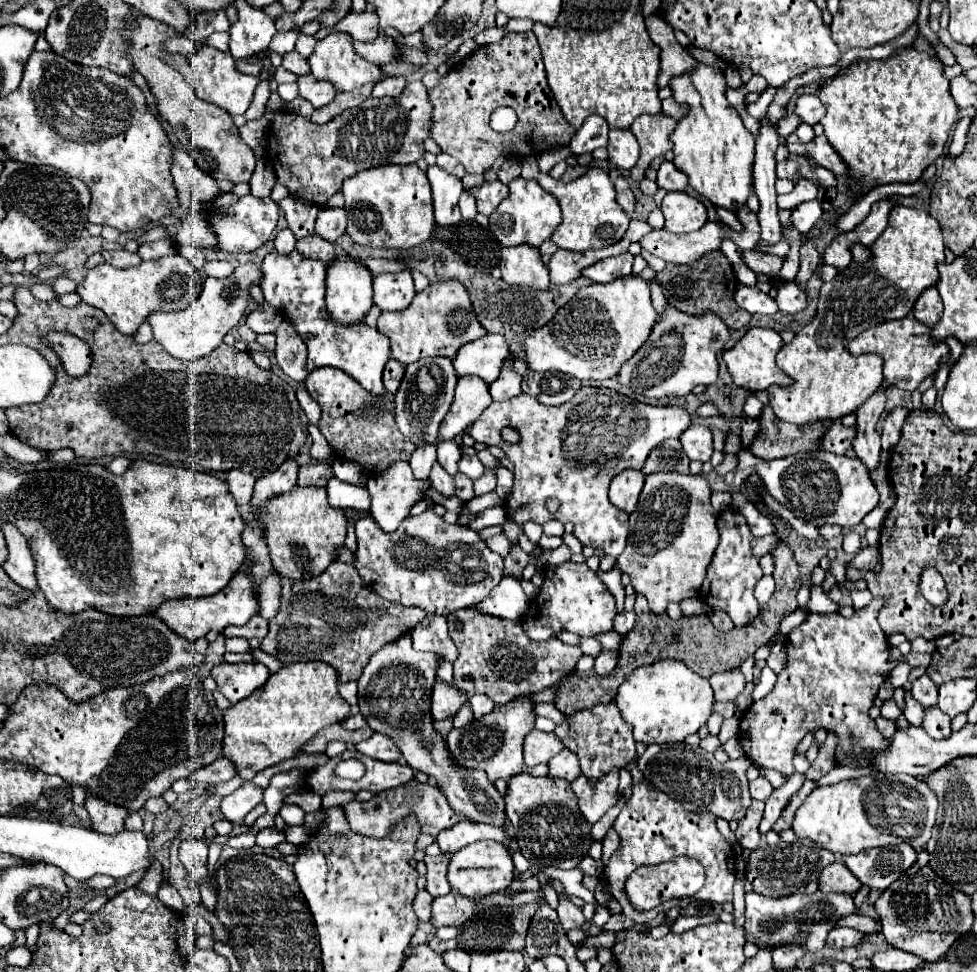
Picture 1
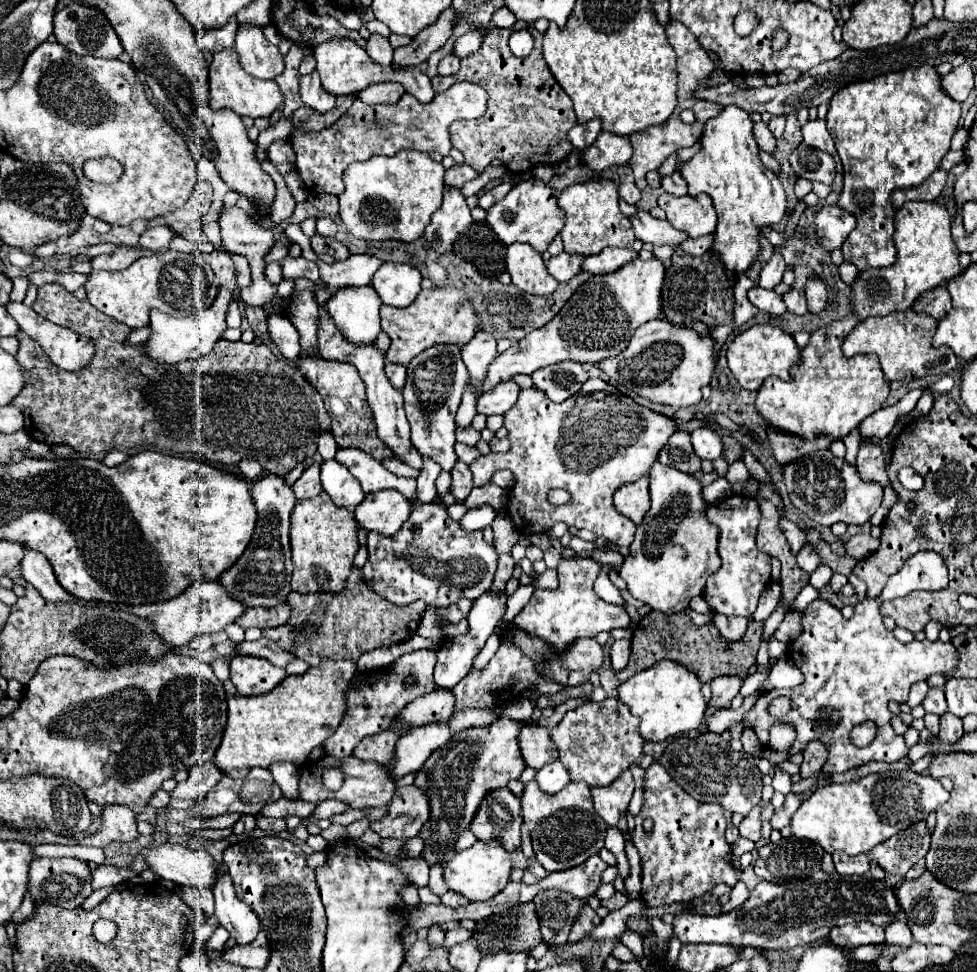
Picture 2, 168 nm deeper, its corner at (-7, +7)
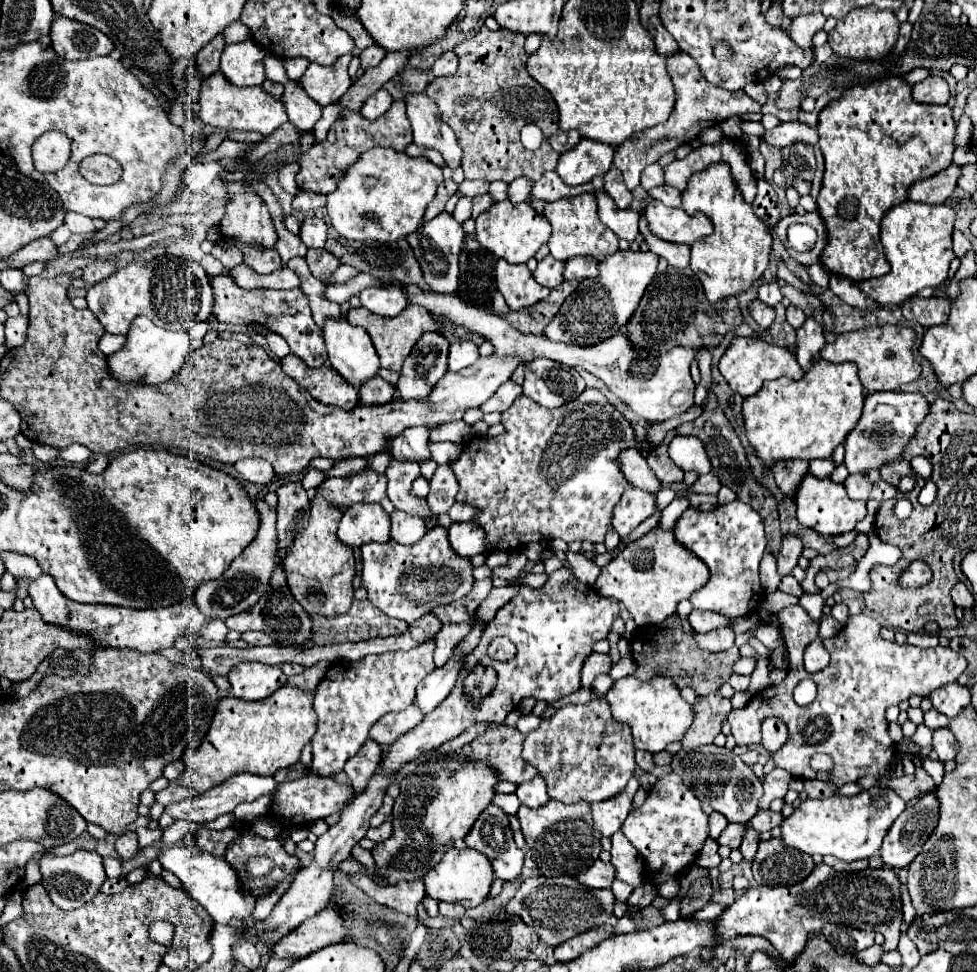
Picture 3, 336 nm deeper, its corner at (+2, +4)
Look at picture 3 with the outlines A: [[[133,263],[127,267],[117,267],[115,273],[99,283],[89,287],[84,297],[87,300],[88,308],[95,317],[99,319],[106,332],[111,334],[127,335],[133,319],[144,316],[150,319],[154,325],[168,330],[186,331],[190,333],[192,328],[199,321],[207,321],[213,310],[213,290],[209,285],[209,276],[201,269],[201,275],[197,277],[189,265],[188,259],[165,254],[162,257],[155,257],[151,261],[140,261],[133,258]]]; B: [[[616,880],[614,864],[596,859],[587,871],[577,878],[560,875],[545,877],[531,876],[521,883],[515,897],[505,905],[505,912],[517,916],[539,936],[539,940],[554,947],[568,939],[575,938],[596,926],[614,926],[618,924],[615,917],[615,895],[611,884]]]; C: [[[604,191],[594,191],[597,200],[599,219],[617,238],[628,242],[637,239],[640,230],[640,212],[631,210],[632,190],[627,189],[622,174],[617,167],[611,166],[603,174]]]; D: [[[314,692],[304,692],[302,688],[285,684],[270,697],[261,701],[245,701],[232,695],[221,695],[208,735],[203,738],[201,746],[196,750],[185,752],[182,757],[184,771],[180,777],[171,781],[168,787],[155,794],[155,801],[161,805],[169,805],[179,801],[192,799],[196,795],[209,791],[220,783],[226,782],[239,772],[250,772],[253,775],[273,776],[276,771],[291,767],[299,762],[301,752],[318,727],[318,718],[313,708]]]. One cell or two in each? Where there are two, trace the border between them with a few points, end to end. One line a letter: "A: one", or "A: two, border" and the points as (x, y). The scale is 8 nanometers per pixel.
A: one
B: two, border (575, 878), (585, 886), (610, 888)
C: two, border (604, 191), (617, 206), (629, 208)
D: two, border (174, 780), (187, 786), (196, 794)

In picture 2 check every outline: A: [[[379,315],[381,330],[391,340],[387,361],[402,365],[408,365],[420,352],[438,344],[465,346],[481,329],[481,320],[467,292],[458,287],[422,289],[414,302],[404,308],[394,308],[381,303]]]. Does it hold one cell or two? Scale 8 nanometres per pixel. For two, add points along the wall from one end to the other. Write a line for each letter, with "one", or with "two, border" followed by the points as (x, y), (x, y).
A: one

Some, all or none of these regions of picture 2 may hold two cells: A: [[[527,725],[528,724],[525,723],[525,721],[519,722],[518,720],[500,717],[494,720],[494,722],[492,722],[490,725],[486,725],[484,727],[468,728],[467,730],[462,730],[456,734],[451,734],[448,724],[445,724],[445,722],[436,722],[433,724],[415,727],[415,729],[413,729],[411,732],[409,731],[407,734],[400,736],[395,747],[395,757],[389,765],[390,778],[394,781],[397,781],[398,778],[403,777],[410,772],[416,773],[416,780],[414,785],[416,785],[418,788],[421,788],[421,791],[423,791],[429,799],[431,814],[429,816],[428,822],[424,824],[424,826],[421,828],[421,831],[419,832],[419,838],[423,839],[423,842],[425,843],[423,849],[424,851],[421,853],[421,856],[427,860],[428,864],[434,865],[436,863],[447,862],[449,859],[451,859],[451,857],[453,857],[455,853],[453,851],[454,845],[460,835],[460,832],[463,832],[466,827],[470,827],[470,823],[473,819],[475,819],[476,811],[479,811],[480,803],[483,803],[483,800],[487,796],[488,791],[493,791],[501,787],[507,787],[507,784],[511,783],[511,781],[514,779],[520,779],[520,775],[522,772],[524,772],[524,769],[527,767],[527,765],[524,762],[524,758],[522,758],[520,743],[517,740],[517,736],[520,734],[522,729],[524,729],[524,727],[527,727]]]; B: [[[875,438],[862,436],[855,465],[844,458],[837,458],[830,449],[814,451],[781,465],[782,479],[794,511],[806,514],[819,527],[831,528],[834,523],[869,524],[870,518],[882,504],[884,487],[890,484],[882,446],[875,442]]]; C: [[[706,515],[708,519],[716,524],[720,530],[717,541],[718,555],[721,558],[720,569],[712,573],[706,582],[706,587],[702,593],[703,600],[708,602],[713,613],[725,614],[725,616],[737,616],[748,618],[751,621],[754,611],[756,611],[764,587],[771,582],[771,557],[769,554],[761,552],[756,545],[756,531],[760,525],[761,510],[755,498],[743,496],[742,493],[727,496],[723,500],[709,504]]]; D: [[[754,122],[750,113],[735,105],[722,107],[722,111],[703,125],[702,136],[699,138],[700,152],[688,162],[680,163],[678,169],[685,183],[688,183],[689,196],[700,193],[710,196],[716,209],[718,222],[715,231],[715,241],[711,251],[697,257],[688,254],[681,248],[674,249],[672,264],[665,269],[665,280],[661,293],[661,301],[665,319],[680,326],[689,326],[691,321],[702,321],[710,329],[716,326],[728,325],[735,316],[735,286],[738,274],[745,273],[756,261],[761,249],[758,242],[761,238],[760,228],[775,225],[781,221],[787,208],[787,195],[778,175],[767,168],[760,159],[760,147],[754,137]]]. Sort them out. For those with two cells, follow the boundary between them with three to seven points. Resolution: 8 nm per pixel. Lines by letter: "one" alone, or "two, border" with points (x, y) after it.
A: two, border (452, 734), (447, 742), (438, 747), (414, 772)
B: two, border (855, 465), (856, 471), (862, 479), (866, 482), (878, 482), (883, 487)
C: one
D: two, border (710, 251), (729, 270), (737, 274)

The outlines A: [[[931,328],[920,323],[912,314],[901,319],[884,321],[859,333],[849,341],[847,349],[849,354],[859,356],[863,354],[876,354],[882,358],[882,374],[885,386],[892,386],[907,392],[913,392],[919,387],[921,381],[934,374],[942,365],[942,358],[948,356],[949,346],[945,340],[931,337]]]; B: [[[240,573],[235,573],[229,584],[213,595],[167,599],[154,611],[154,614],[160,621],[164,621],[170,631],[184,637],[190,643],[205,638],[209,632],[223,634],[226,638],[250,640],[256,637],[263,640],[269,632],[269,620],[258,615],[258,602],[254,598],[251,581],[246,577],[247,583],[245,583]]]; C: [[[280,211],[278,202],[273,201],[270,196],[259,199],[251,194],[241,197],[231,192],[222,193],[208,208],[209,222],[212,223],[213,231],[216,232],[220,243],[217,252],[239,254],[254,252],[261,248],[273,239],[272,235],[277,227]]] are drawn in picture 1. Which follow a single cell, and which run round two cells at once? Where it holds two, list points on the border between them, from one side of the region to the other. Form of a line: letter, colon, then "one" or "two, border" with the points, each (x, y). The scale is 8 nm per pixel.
A: one
B: two, border (257, 614), (242, 625), (228, 625), (222, 633)
C: one

